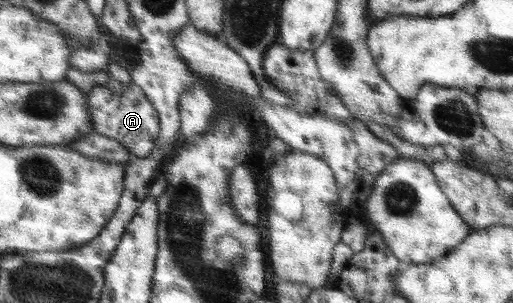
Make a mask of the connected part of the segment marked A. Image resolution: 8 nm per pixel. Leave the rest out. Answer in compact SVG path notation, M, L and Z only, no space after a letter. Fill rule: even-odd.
M113 80L103 86L95 86L87 94L87 107L89 107L89 117L95 132L125 145L129 149L129 155L145 158L153 151L161 129L159 117L140 86L131 82L129 87L125 87Z

